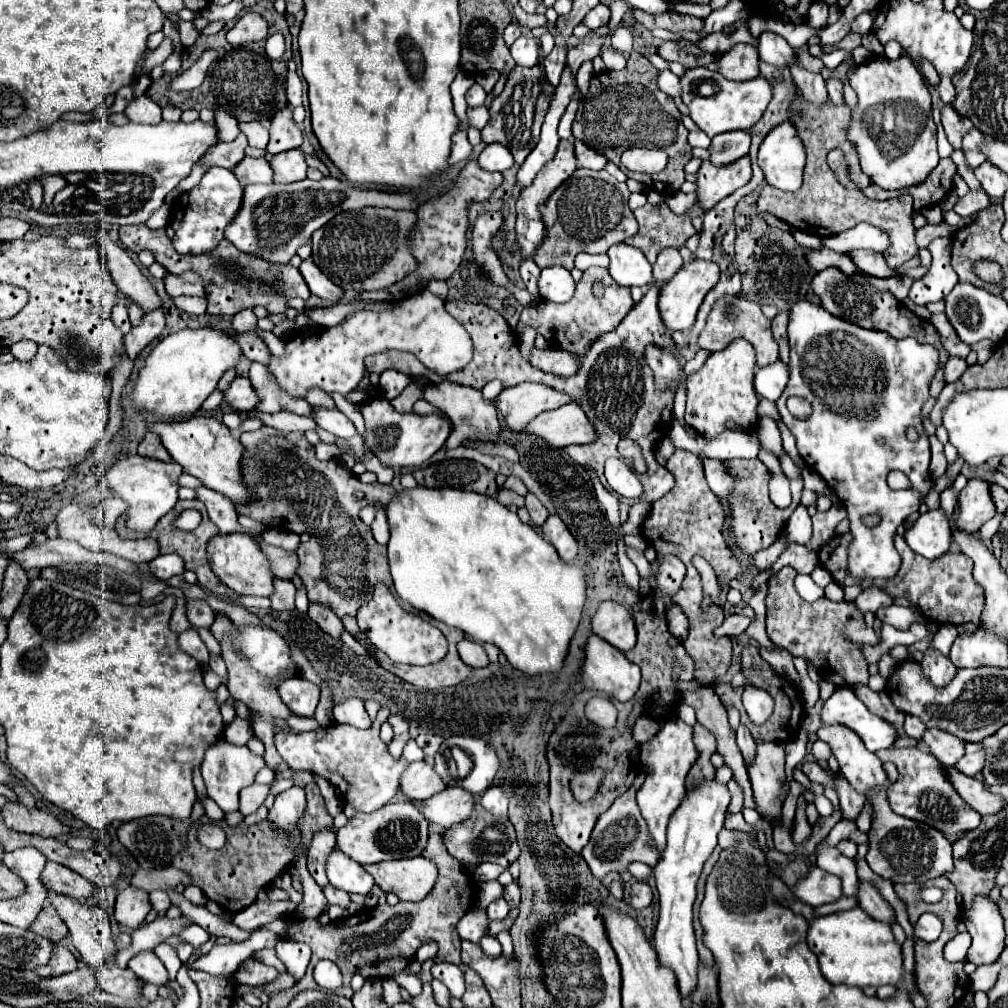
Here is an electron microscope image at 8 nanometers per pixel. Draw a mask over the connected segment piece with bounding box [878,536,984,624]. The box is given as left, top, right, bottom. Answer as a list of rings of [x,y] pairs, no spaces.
[[[896,536],[896,550],[902,556],[902,566],[896,578],[880,580],[880,588],[886,588],[896,598],[908,598],[918,610],[932,622],[938,624],[980,624],[980,614],[984,606],[984,590],[972,578],[972,562],[962,552],[946,552],[936,560],[926,560],[924,556],[910,550],[902,536]]]

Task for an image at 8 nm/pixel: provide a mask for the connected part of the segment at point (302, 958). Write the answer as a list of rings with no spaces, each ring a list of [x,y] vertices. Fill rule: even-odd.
[[[278,942],[274,950],[276,950],[276,956],[284,962],[286,970],[298,982],[310,962],[310,948],[306,944],[296,944],[296,942]]]

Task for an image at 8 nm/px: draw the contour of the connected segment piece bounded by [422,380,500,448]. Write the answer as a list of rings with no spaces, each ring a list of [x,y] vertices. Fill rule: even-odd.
[[[444,380],[440,384],[430,384],[422,390],[422,398],[430,404],[434,404],[436,408],[440,408],[444,414],[448,414],[448,418],[454,424],[454,434],[450,434],[445,442],[446,448],[456,448],[460,446],[462,440],[466,438],[488,438],[490,434],[500,434],[500,422],[498,422],[498,412],[494,408],[494,404],[490,400],[486,400],[482,396],[482,390],[472,388],[472,386],[462,386],[450,380]]]

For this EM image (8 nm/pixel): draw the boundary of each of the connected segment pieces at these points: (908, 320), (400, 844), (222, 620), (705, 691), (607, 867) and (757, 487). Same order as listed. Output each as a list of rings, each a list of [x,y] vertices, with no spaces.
[[[826,268],[822,272],[818,272],[814,278],[812,278],[812,290],[814,294],[820,298],[820,304],[834,316],[846,320],[846,322],[852,322],[852,324],[858,324],[862,328],[870,328],[870,330],[884,330],[888,332],[892,338],[916,338],[918,342],[928,342],[932,344],[934,348],[938,348],[940,352],[940,370],[936,372],[934,380],[932,380],[932,386],[930,386],[930,394],[932,398],[936,398],[942,390],[942,386],[946,384],[944,382],[944,364],[946,360],[950,358],[948,352],[942,348],[942,342],[940,342],[940,334],[938,330],[924,318],[918,318],[912,310],[908,310],[902,302],[898,302],[890,292],[880,292],[876,290],[874,286],[870,286],[866,282],[866,274],[858,270],[858,274],[844,274],[842,270],[838,268]]]
[[[390,802],[370,814],[356,814],[336,832],[338,848],[358,864],[376,864],[382,860],[400,860],[420,856],[428,842],[428,822],[410,802]]]
[[[222,612],[216,614],[216,622],[212,624],[210,632],[212,632],[214,638],[220,642],[222,658],[224,658],[226,668],[228,668],[228,684],[226,684],[226,686],[228,686],[232,698],[240,698],[242,702],[246,702],[246,706],[248,706],[250,710],[254,710],[254,712],[258,714],[258,720],[256,720],[256,724],[252,724],[252,730],[254,730],[254,736],[260,738],[260,740],[264,742],[264,746],[266,746],[266,756],[264,756],[266,764],[271,767],[273,766],[273,769],[279,767],[281,770],[286,770],[287,765],[284,760],[280,758],[280,754],[278,754],[278,750],[276,750],[276,746],[274,746],[274,730],[276,730],[274,718],[282,718],[282,716],[288,718],[288,716],[292,716],[292,710],[288,710],[288,708],[284,706],[284,702],[280,700],[280,696],[278,696],[278,692],[276,692],[276,688],[274,688],[274,682],[268,684],[266,678],[262,678],[254,668],[250,668],[250,664],[248,664],[244,658],[238,656],[238,650],[234,650],[234,644],[232,644],[234,624],[230,622],[230,618],[228,618],[226,614],[222,614]]]
[[[698,686],[696,690],[682,690],[680,702],[692,706],[696,710],[696,718],[702,726],[706,726],[718,740],[718,752],[724,756],[726,764],[732,768],[734,778],[738,780],[742,792],[744,792],[744,806],[756,808],[752,798],[752,786],[748,780],[748,772],[742,760],[742,754],[736,746],[736,736],[730,730],[726,708],[722,706],[720,698],[716,696],[712,686]]]
[[[641,771],[634,780],[634,784],[620,798],[614,800],[610,810],[602,812],[596,820],[590,842],[582,850],[582,856],[596,878],[602,878],[612,870],[624,872],[630,862],[644,862],[644,864],[658,862],[658,850],[654,850],[654,842],[650,842],[646,822],[642,820],[640,810],[636,806],[636,790],[640,788],[640,784],[644,783],[645,777],[645,772]]]
[[[758,458],[756,460],[726,460],[724,464],[726,464],[728,474],[736,478],[734,490],[728,496],[728,508],[730,508],[730,516],[732,516],[730,530],[734,534],[736,546],[744,554],[752,554],[752,552],[758,552],[760,548],[768,548],[770,544],[776,542],[776,538],[782,532],[782,528],[786,526],[788,518],[792,516],[792,512],[800,504],[802,482],[792,482],[792,504],[788,508],[780,510],[768,498],[770,472],[768,472],[768,468]]]

